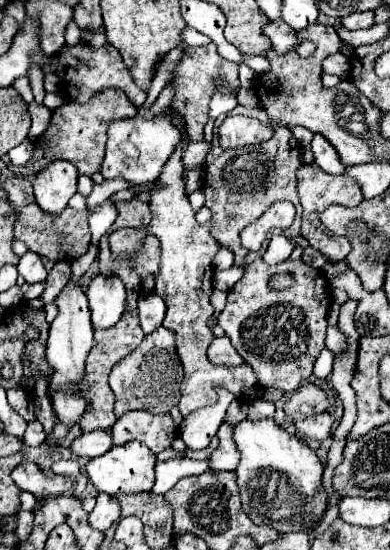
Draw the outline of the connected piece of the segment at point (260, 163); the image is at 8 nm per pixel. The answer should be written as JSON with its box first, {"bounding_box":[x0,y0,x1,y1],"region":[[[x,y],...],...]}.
{"bounding_box":[203,116,302,268],"region":[[[219,116],[215,120],[215,128],[213,128],[213,148],[207,154],[205,160],[205,178],[203,178],[203,192],[205,192],[205,206],[211,208],[213,212],[213,238],[229,248],[231,252],[235,252],[235,266],[245,268],[247,264],[251,264],[253,260],[261,258],[267,248],[264,246],[258,252],[249,252],[241,246],[239,242],[239,232],[253,224],[257,218],[263,216],[263,212],[273,206],[279,200],[289,200],[293,202],[296,208],[296,216],[293,224],[289,227],[285,236],[294,245],[295,249],[287,259],[296,261],[301,259],[302,248],[296,243],[296,237],[300,235],[301,229],[301,204],[297,198],[297,190],[295,190],[295,172],[301,166],[301,156],[299,156],[299,142],[293,138],[293,134],[289,132],[289,128],[285,126],[277,126],[271,140],[261,142],[261,144],[253,144],[253,146],[243,146],[237,150],[223,150],[219,146],[219,138],[217,138],[217,128],[223,122],[223,116]]]}

